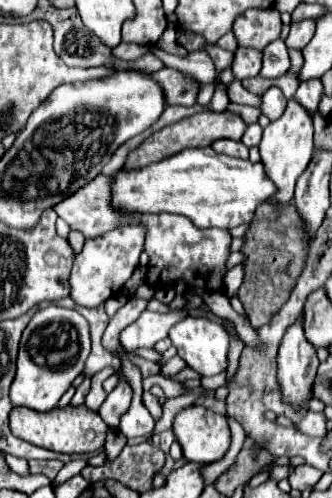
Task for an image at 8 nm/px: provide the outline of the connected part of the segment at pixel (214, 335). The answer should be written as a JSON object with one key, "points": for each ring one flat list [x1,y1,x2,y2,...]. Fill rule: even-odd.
{"points":[[187,315,171,327,169,339,177,347,179,357,197,373,217,375,227,369,229,335,219,323,207,317]]}

